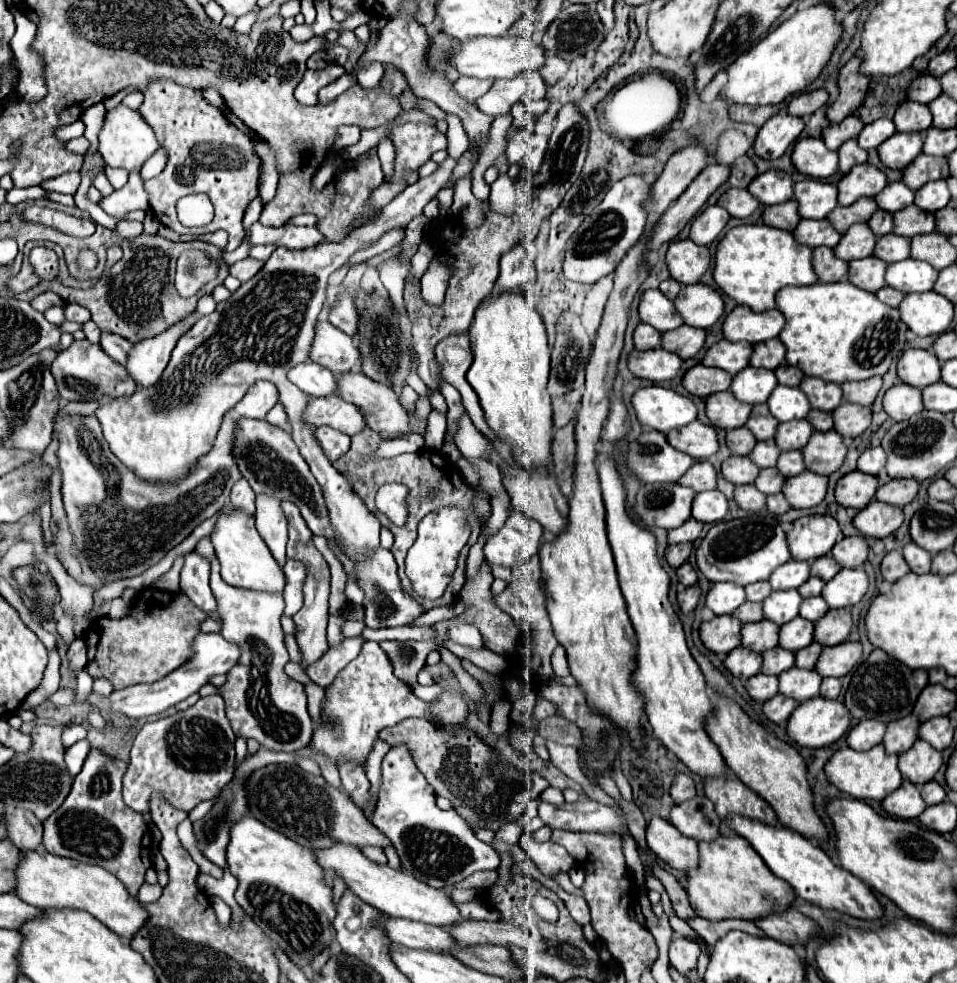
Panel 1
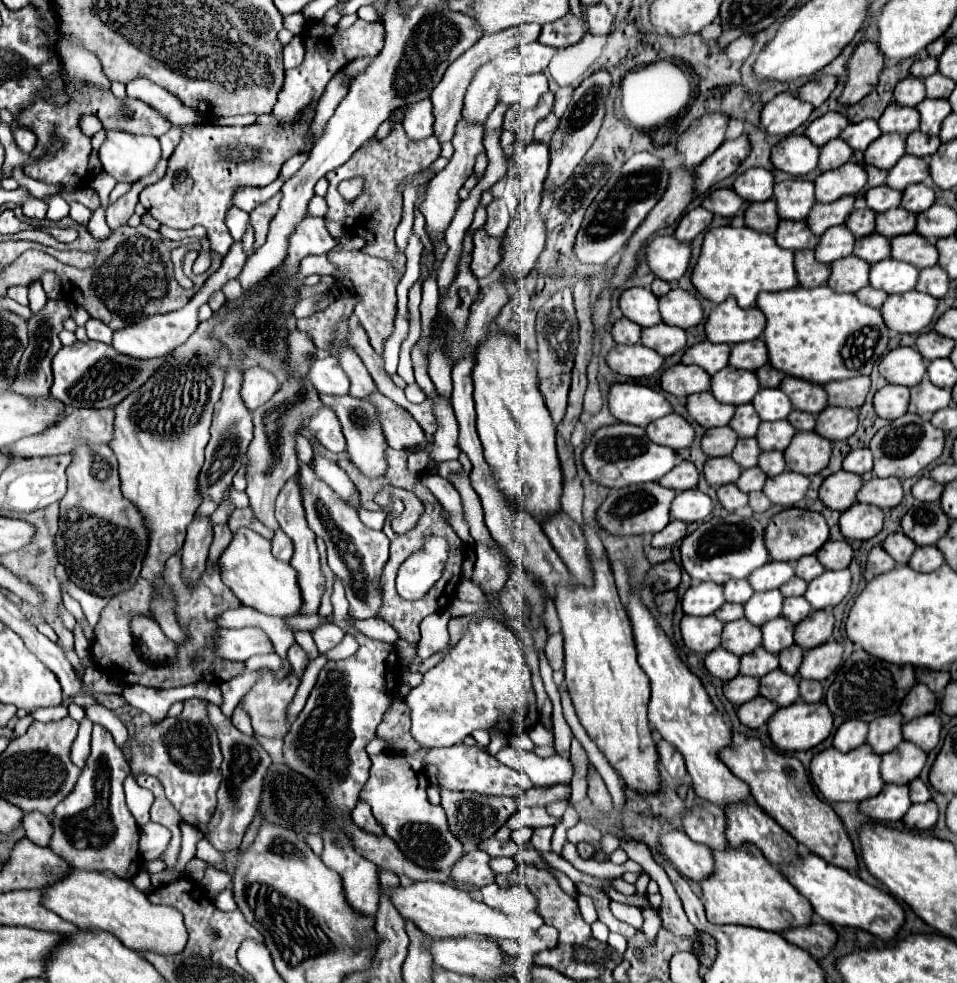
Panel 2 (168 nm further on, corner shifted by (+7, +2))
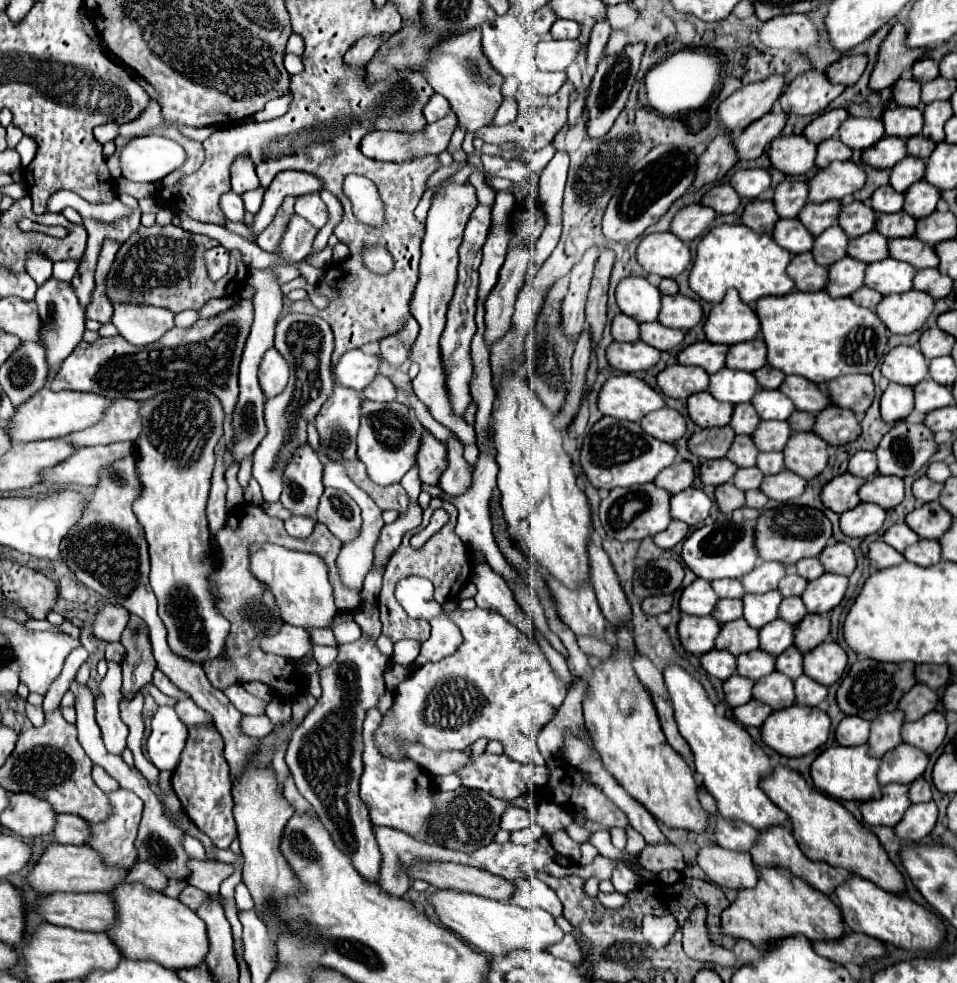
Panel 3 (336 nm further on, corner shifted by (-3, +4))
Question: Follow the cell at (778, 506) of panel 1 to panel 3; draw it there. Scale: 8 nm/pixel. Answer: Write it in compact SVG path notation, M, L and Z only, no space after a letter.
M748 490L746 492L746 506L750 508L764 508L768 504L766 494L762 494L762 490Z

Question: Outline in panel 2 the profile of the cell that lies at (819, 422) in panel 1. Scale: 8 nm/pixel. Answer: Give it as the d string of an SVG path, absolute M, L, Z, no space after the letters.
M792 410L788 414L788 422L796 428L796 430L814 430L816 426L816 416L808 414L808 412L800 412L800 410Z

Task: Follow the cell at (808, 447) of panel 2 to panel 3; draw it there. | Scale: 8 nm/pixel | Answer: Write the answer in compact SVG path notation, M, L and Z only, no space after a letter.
M794 432L784 448L784 460L788 470L812 480L828 464L828 444L814 432Z

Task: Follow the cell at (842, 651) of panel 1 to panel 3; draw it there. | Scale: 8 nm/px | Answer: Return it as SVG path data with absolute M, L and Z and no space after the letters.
M824 642L822 646L804 654L804 674L824 686L832 686L842 678L846 670L846 652L836 642Z

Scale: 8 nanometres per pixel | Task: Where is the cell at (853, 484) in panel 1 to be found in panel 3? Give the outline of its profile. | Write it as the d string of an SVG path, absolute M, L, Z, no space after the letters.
M842 474L836 476L834 480L830 480L824 488L822 488L822 502L826 508L830 508L836 514L842 514L846 510L852 510L854 506L860 504L858 498L858 490L864 484L864 478L858 478L854 474Z

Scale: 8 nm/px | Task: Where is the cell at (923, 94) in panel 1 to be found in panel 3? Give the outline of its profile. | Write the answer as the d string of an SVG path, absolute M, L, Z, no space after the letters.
M900 78L892 86L892 96L900 106L920 106L920 92L922 84L916 78Z

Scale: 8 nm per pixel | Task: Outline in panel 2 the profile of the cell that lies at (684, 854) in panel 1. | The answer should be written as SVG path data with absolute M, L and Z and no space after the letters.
M668 832L660 838L660 848L664 856L674 864L674 868L696 882L702 882L714 872L714 854L708 846L692 842L684 832Z

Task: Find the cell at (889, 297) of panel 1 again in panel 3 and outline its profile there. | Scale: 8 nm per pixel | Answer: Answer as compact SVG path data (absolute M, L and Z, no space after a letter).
M862 286L860 290L856 290L854 294L854 302L858 302L860 306L864 306L864 308L870 308L870 310L876 310L876 306L882 302L882 294L878 294L876 290L870 290L868 286Z

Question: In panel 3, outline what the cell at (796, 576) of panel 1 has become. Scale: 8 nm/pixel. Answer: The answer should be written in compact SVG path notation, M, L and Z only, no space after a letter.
M760 562L750 574L742 576L742 584L746 592L762 594L774 590L786 574L788 574L788 566L782 566L780 562Z

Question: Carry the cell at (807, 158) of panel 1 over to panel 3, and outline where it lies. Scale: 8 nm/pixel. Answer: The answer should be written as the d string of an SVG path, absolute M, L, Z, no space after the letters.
M778 136L770 144L770 162L784 174L806 174L814 168L816 144L804 136Z

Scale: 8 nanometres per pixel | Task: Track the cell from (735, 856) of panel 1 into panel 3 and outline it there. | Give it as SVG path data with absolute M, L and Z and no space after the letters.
M756 866L756 870L758 884L738 890L736 900L722 912L722 930L726 934L746 938L756 948L792 934L804 934L808 940L834 940L844 934L840 910L826 894L814 890L788 870L766 870L766 866Z

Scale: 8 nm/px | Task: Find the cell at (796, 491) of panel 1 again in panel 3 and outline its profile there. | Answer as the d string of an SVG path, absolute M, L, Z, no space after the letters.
M782 470L774 476L766 476L760 490L770 498L770 500L776 500L776 502L788 502L788 500L794 500L798 496L804 494L804 488L806 488L808 480L790 472L790 470Z

